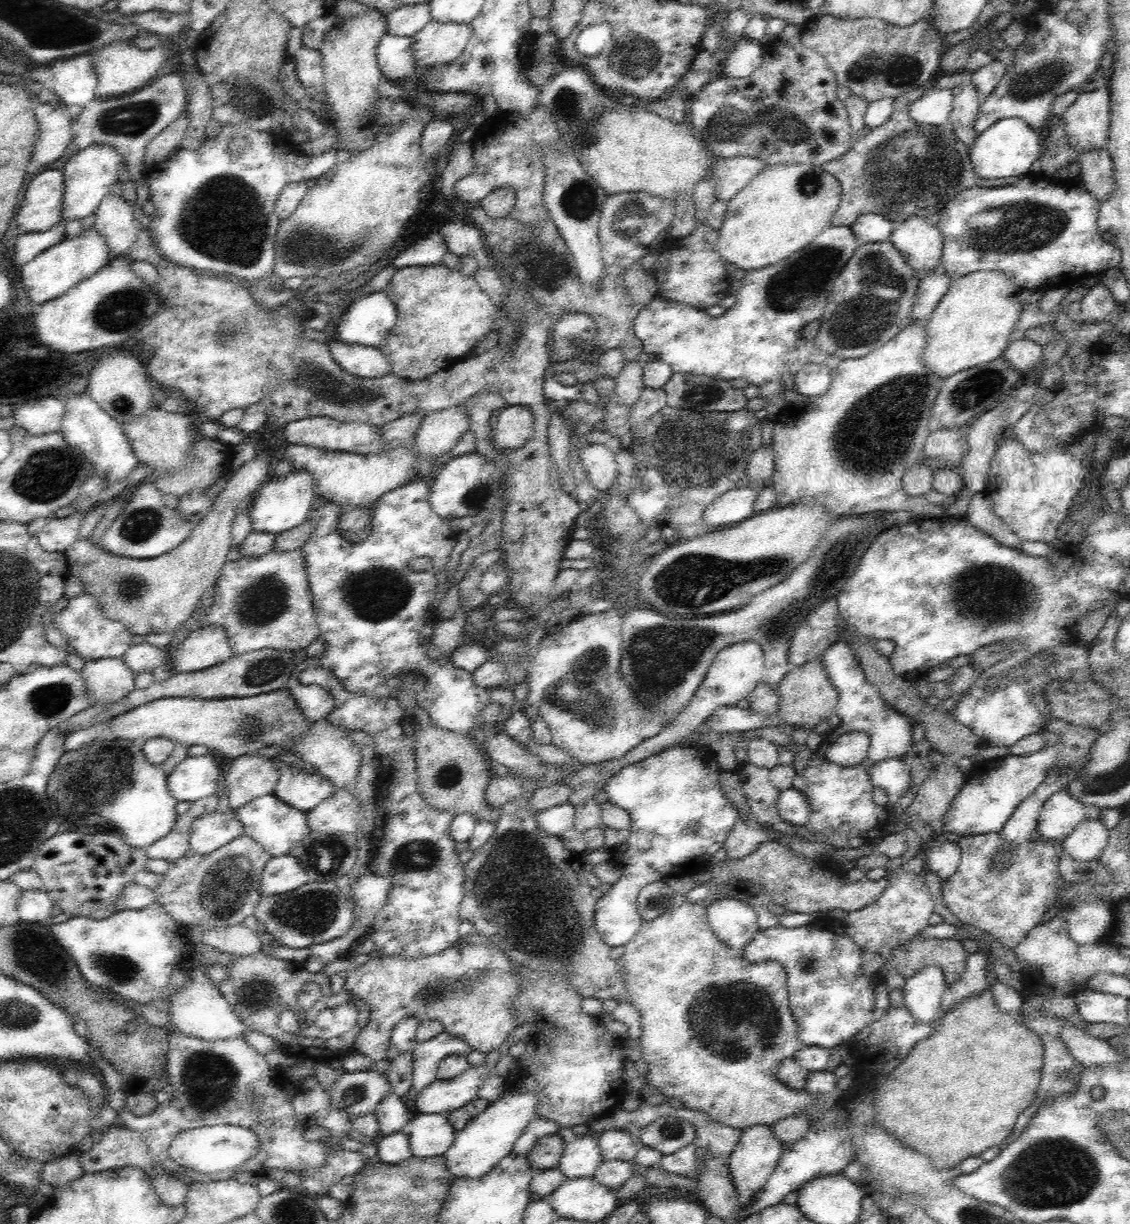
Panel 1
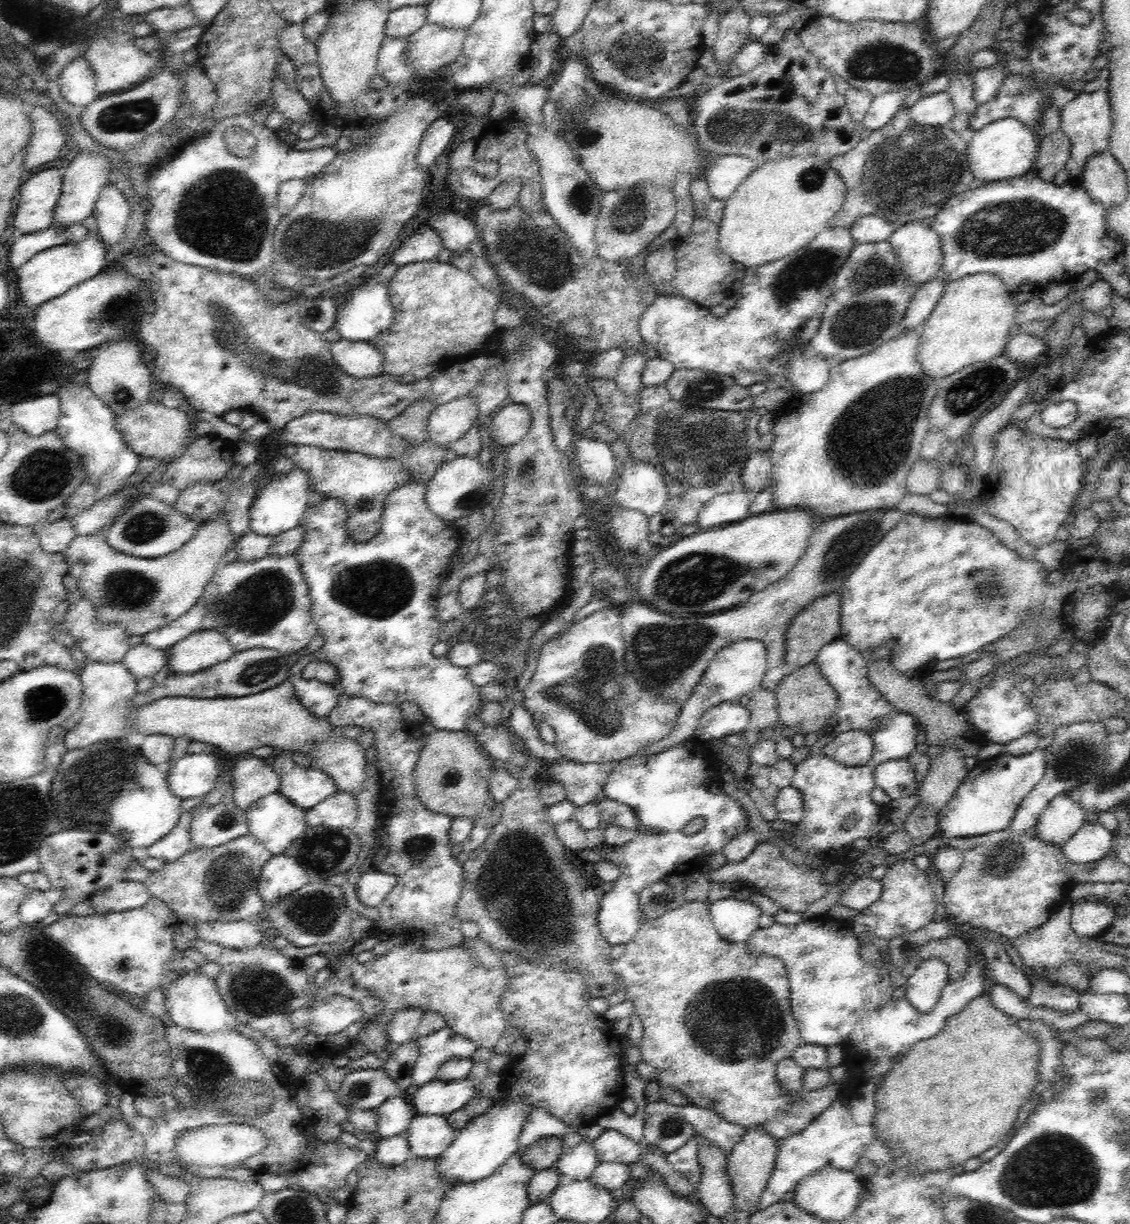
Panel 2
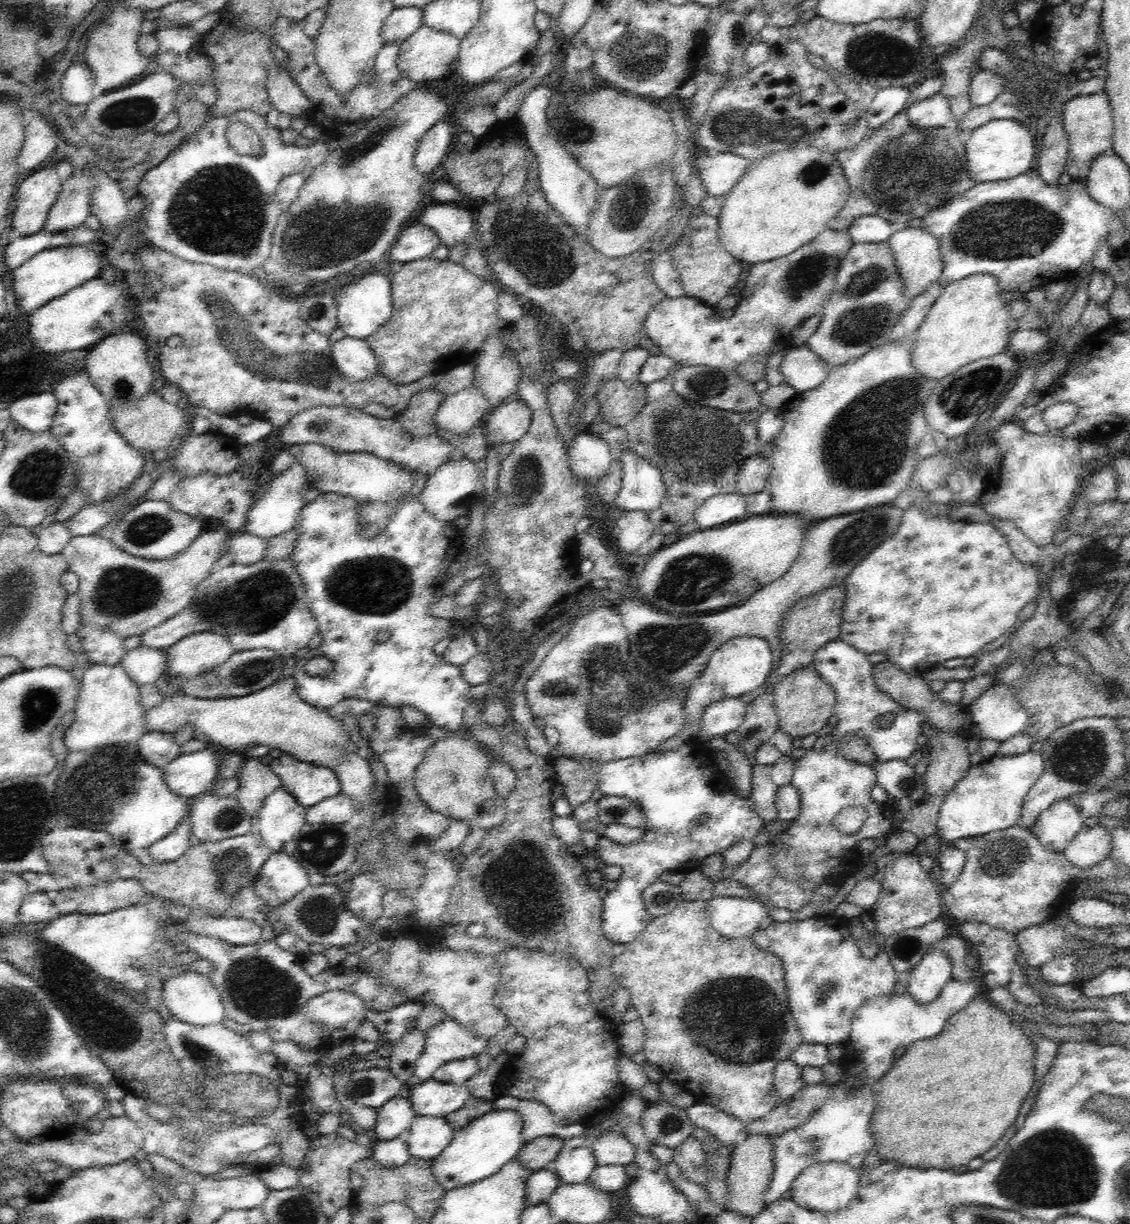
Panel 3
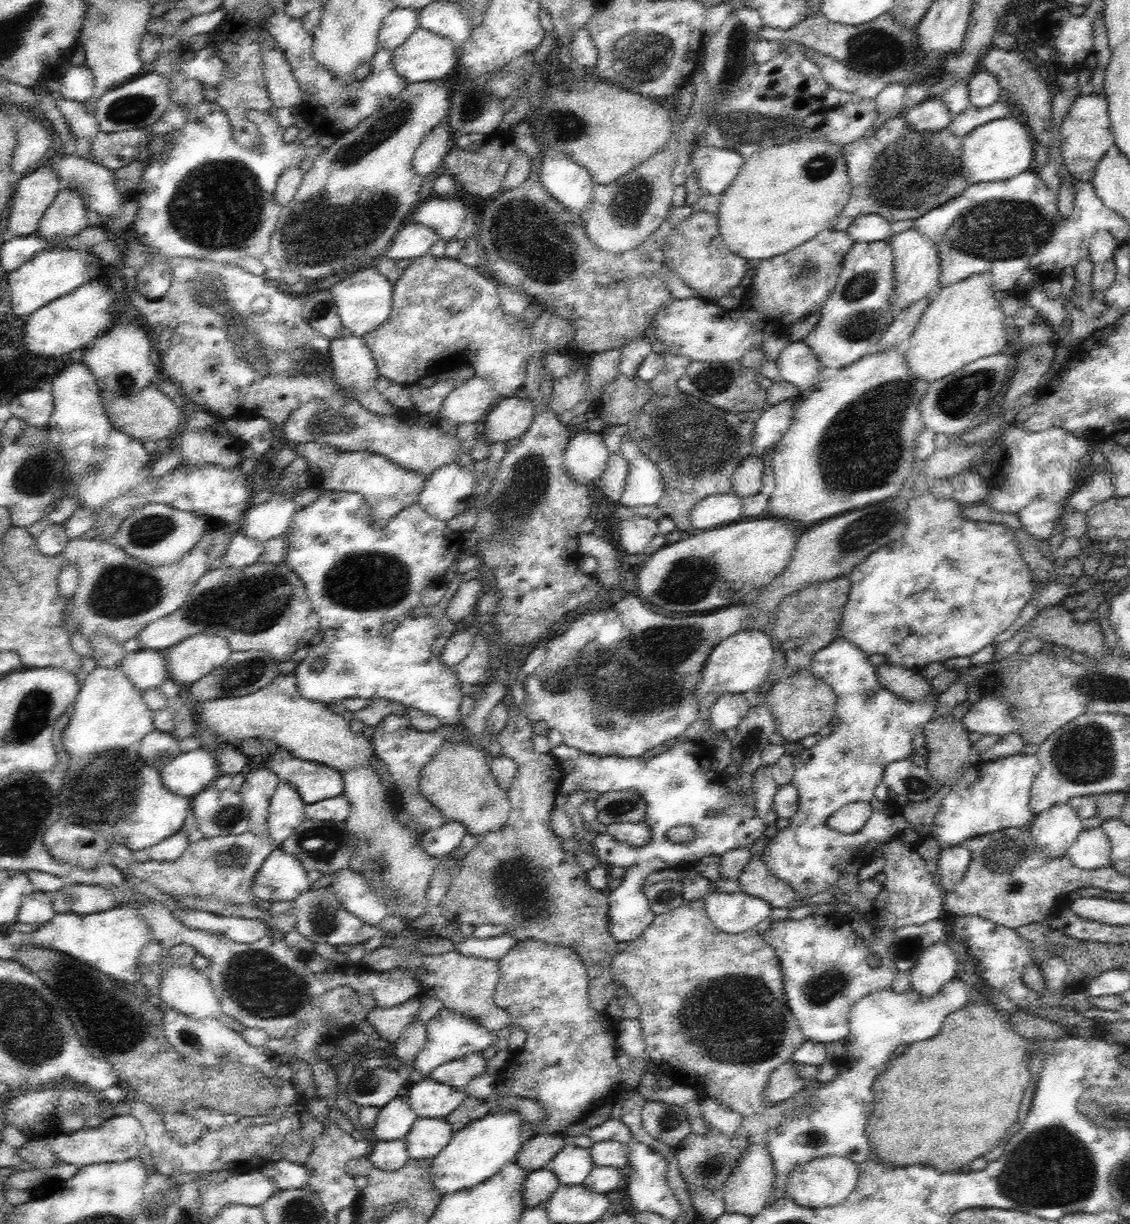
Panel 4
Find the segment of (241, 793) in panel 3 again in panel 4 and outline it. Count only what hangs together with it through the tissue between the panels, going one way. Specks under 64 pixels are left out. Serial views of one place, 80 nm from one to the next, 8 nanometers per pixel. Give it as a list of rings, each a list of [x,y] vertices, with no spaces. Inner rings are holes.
[[[251,760],[245,781],[238,790],[244,809],[248,811],[252,832],[267,835],[267,820],[271,796],[280,780],[275,772],[264,767],[258,760]]]

